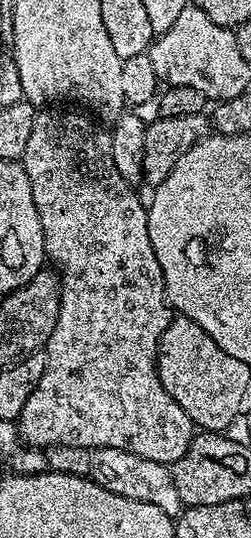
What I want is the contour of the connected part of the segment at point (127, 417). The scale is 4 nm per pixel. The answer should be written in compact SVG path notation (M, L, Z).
M41 109L37 111L35 125L31 125L31 137L27 147L23 149L20 164L27 173L27 181L31 181L31 193L35 197L35 209L39 209L39 225L43 225L43 241L45 254L50 264L59 268L59 286L61 300L59 301L59 317L55 321L55 329L51 329L51 337L43 348L47 357L47 365L43 369L43 377L39 377L39 385L27 405L23 405L23 413L19 420L19 435L28 446L38 449L48 449L59 445L79 445L96 449L99 447L114 447L127 449L127 453L139 453L139 457L147 457L151 461L159 461L172 465L183 457L187 445L191 445L195 428L191 417L175 405L171 393L163 389L157 372L157 342L163 337L171 318L171 307L165 297L165 282L163 269L159 269L159 261L155 257L155 249L151 249L151 237L147 233L149 213L146 204L136 195L134 184L128 183L115 169L115 157L111 157L111 137L96 118L82 113L77 109Z

